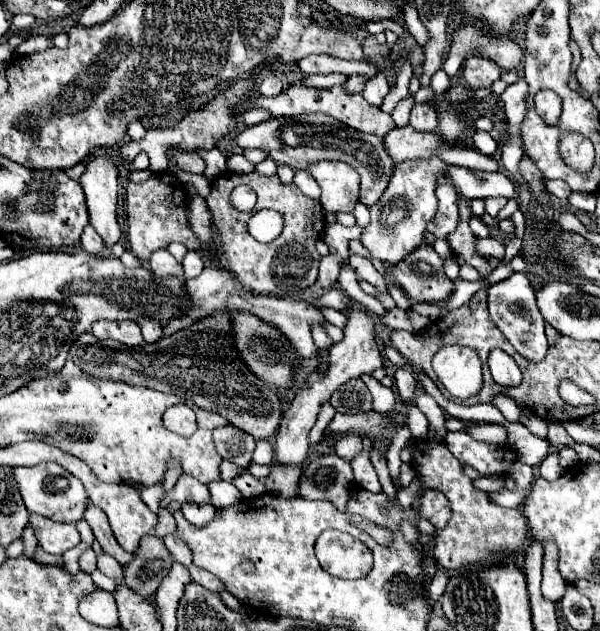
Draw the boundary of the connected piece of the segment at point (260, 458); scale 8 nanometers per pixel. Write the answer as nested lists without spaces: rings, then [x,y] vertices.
[[[259,440],[255,454],[253,454],[253,462],[257,464],[273,464],[275,454],[273,454],[273,444],[269,440]]]

